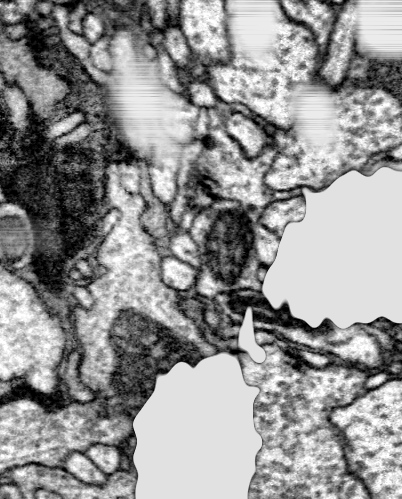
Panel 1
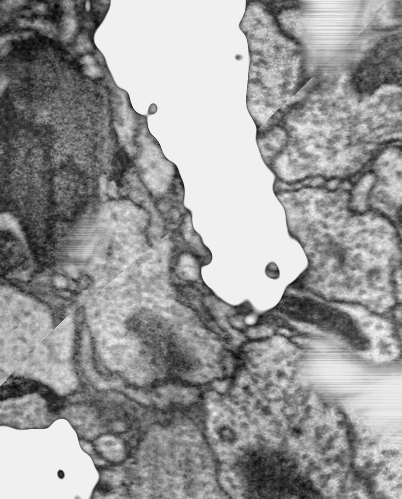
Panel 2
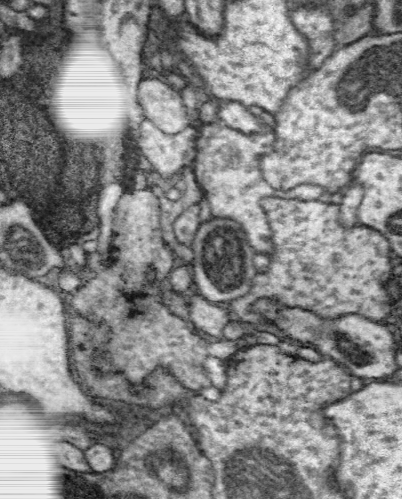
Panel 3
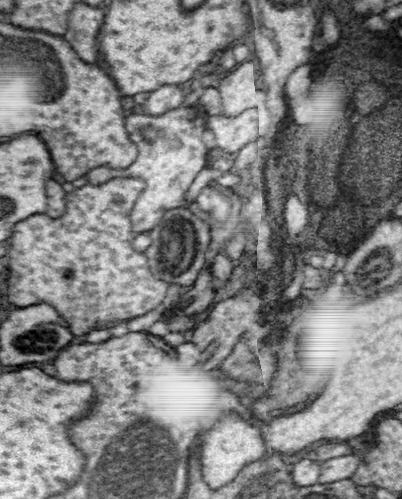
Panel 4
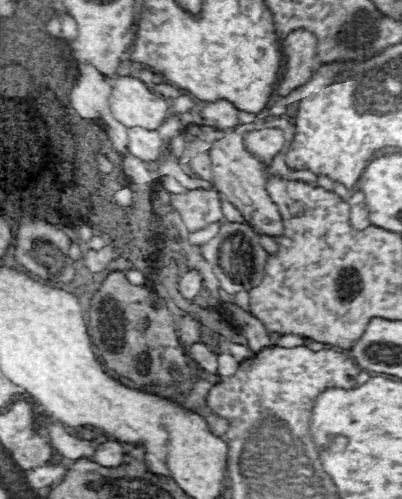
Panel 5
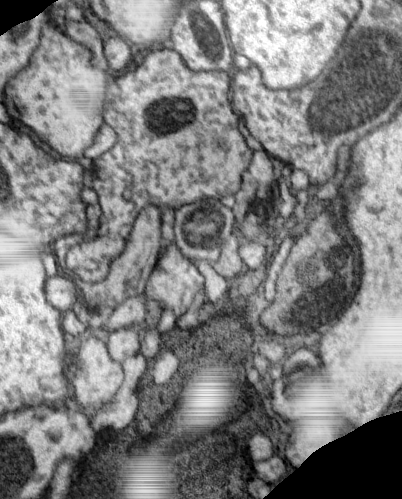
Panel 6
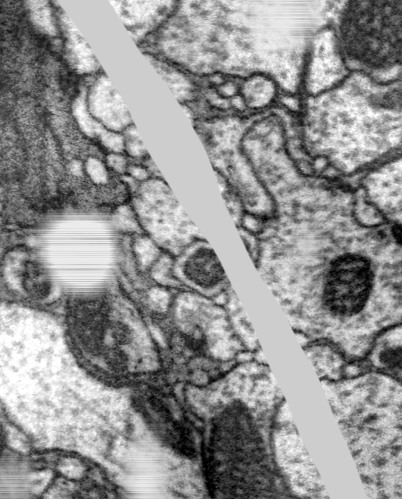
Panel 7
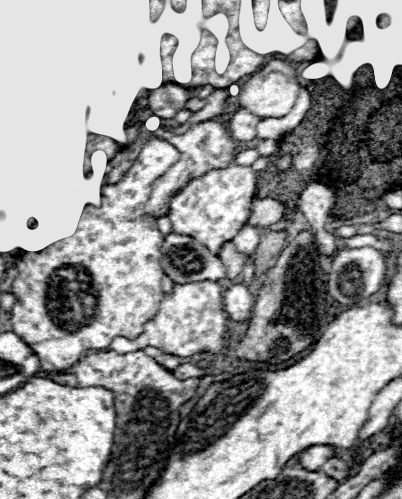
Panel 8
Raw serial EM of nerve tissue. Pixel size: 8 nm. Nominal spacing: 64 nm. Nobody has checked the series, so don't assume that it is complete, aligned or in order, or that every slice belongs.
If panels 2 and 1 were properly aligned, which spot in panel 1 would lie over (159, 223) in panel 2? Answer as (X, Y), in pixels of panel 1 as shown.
(168, 214)

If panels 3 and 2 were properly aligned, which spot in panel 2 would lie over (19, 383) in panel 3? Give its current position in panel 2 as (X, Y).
(28, 374)

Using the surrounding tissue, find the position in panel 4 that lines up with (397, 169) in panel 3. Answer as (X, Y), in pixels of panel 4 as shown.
(3, 155)

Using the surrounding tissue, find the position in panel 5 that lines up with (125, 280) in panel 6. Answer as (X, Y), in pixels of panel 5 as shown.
(228, 164)

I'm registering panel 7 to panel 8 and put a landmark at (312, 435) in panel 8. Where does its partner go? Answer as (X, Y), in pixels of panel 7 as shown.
(73, 444)

